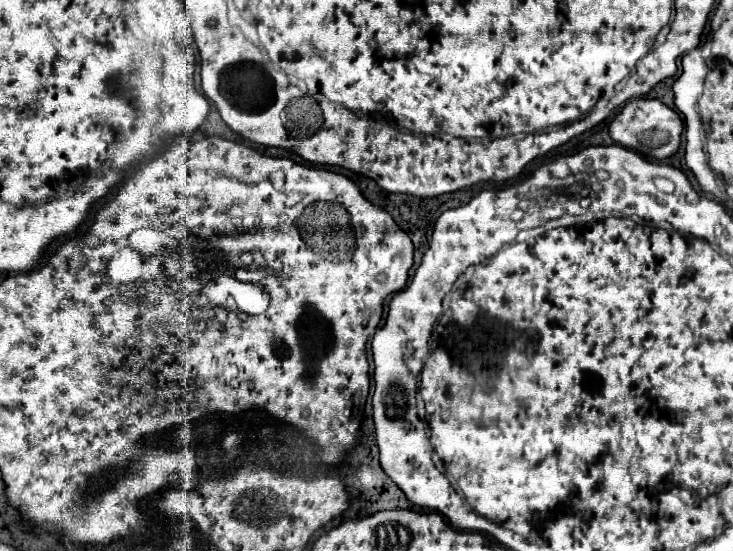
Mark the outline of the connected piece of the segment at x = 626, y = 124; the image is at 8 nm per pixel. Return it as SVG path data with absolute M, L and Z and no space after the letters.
M646 97L630 100L620 114L610 122L610 136L614 142L636 150L642 156L664 160L670 158L678 152L680 142L682 142L682 130L684 122L680 114L666 104L662 104L658 99L649 99Z

